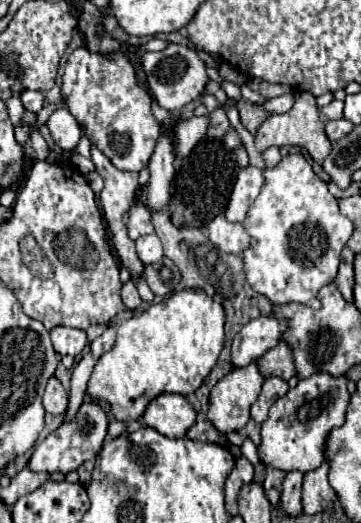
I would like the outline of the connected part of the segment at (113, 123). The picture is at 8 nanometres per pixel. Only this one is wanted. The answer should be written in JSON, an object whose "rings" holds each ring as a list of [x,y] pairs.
{"rings":[[[78,47],[70,53],[64,67],[62,95],[68,111],[84,125],[86,135],[96,141],[98,149],[122,171],[142,171],[156,147],[160,135],[158,123],[150,111],[150,95],[138,83],[130,59],[122,53],[98,53]]]}

